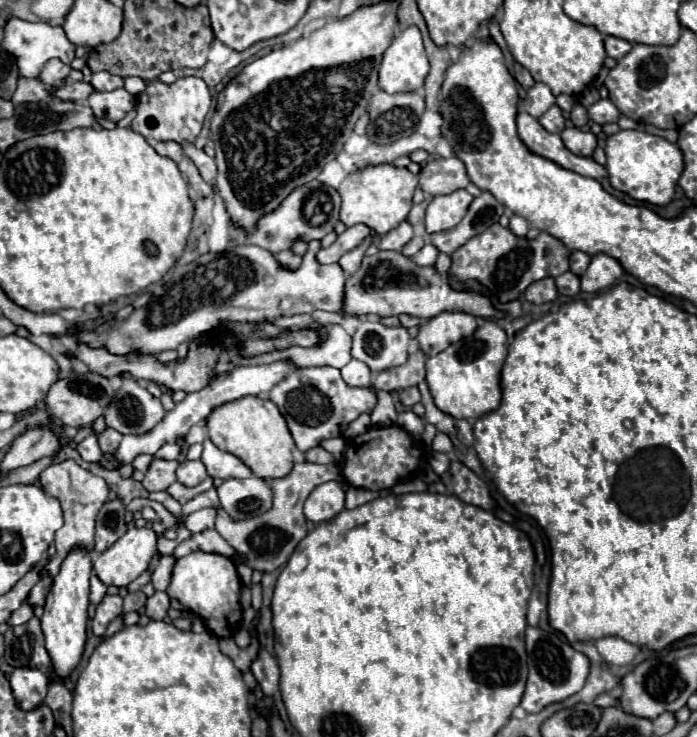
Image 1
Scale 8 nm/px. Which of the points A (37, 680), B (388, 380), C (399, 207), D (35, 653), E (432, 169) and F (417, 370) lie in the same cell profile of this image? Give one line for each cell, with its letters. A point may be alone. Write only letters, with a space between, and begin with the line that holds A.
A
B F
C
D
E

